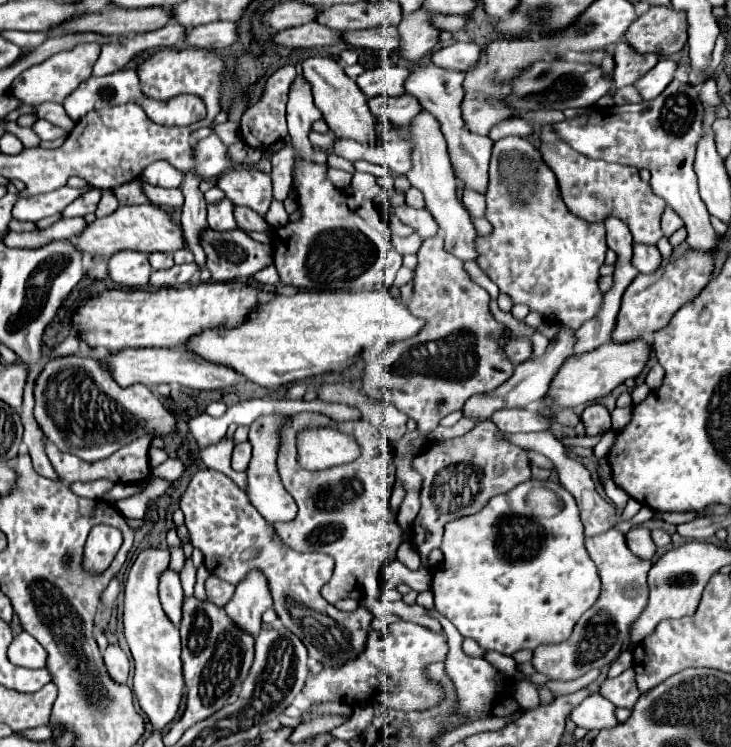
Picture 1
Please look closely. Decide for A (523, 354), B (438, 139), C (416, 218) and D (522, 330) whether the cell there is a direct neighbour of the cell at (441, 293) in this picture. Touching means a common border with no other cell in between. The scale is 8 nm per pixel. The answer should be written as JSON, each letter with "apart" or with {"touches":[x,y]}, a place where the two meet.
{"A":{"touches":[506,356]},"B":{"touches":[449,252]},"C":{"touches":[431,237]},"D":{"touches":[496,318]}}

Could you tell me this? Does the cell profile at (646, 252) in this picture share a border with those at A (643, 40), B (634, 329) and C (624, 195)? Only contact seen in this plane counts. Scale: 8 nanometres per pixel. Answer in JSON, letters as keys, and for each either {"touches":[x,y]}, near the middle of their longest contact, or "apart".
{"A":"apart","B":{"touches":[651,273]},"C":{"touches":[644,243]}}

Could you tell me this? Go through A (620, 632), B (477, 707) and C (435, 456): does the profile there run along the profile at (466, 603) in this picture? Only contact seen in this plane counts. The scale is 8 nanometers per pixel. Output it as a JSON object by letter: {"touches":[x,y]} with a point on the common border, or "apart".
{"A":{"touches":[589,607]},"B":{"touches":[450,621]},"C":{"touches":[468,516]}}

